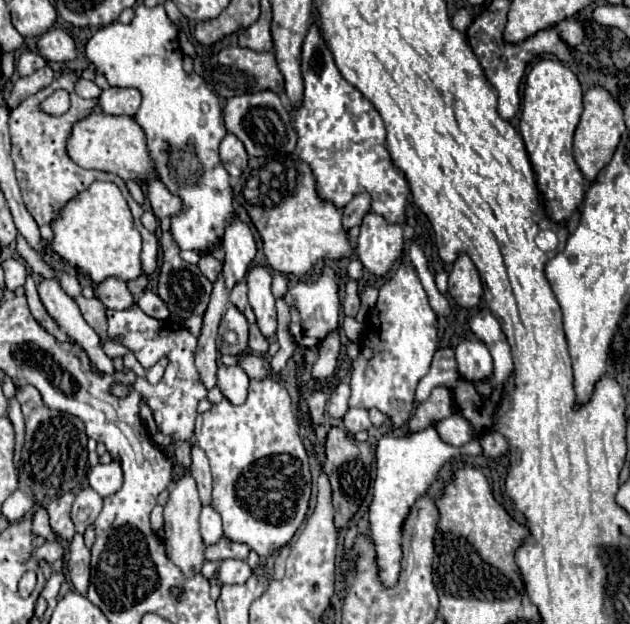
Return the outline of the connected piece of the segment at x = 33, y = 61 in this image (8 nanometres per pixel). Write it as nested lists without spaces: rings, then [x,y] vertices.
[[[23,52],[23,54],[21,54],[21,58],[19,58],[19,62],[17,62],[17,72],[19,72],[19,76],[21,76],[21,78],[25,78],[25,76],[33,74],[35,70],[43,68],[45,64],[47,64],[47,62],[45,62],[39,54]]]

